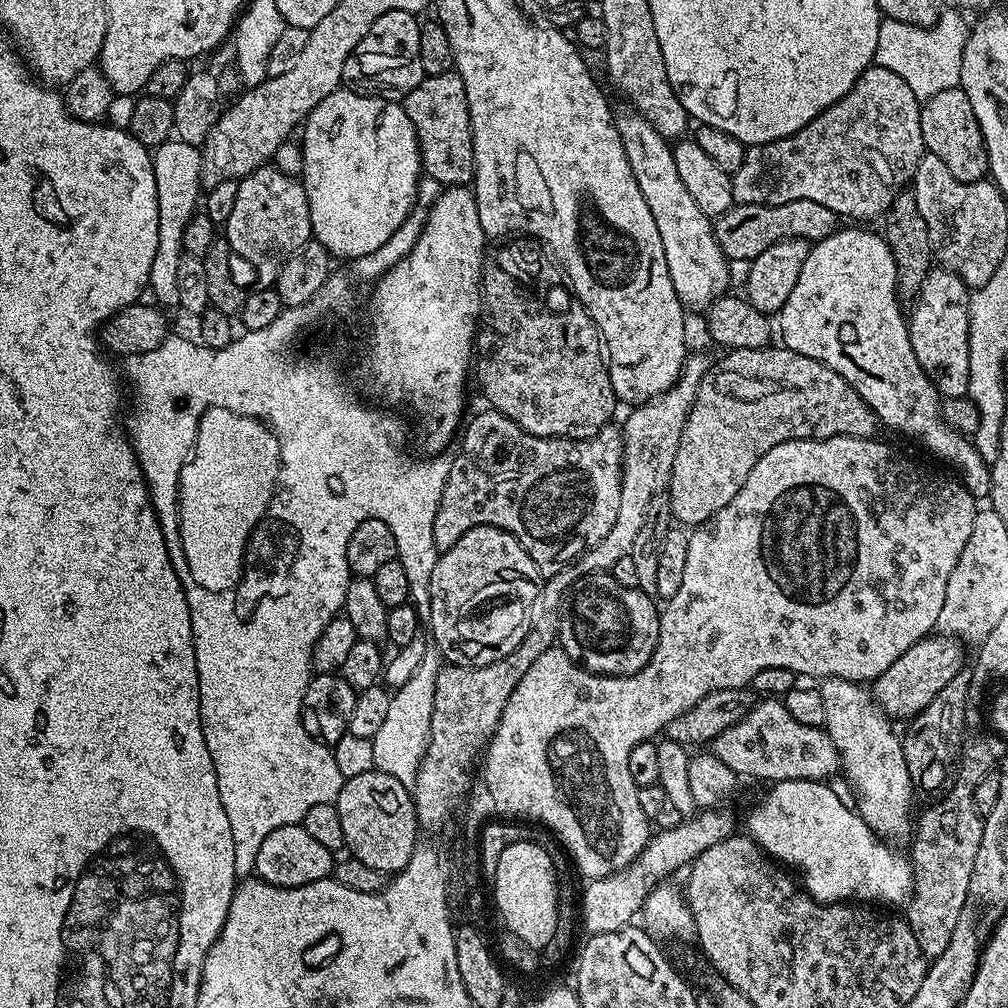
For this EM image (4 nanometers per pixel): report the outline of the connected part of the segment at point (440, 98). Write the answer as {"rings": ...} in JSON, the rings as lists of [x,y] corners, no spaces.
{"rings":[[[455,70],[437,76],[425,76],[414,90],[402,98],[402,107],[410,126],[414,126],[420,144],[423,171],[440,186],[468,186],[476,175],[474,138],[470,126],[470,106],[466,102],[466,86]]]}

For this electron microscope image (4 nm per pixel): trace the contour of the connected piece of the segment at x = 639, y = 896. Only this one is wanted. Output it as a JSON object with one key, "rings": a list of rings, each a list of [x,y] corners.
{"rings":[[[720,806],[705,808],[687,817],[678,826],[657,831],[640,851],[638,858],[627,864],[621,872],[588,880],[585,883],[584,897],[580,900],[580,916],[584,919],[585,933],[597,936],[610,930],[629,927],[635,921],[632,919],[641,915],[644,899],[657,884],[671,877],[668,876],[671,872],[691,865],[698,854],[702,854],[702,850],[710,850],[714,842],[722,842],[727,836],[733,835],[737,831],[736,824],[732,821],[731,814],[723,812],[724,810]]]}

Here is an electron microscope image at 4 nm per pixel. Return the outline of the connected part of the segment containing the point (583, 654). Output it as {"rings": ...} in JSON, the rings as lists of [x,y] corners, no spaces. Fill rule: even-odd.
{"rings":[[[611,571],[595,572],[582,578],[564,598],[564,607],[560,609],[559,647],[575,664],[587,672],[596,672],[600,676],[629,676],[638,674],[650,662],[660,637],[660,613],[657,601],[649,593],[639,588],[620,586]]]}

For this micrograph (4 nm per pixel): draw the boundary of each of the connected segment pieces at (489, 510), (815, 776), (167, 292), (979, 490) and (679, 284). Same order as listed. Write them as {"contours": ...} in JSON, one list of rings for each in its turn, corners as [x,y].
{"contours":[[[[488,406],[485,409],[485,412],[478,413],[472,421],[469,419],[463,425],[462,435],[459,437],[459,440],[461,439],[460,453],[451,457],[452,465],[448,471],[446,486],[442,490],[442,498],[438,502],[438,510],[434,514],[434,526],[432,527],[437,553],[450,550],[450,546],[454,546],[454,542],[458,542],[458,538],[462,538],[462,534],[466,534],[466,530],[470,530],[474,526],[494,526],[506,530],[514,538],[518,538],[522,550],[526,550],[526,554],[530,554],[530,558],[534,558],[541,573],[557,572],[564,565],[580,559],[589,548],[598,546],[598,542],[602,542],[602,538],[606,538],[606,534],[610,534],[610,526],[614,526],[614,518],[618,518],[618,498],[622,498],[620,463],[624,460],[624,437],[621,429],[617,425],[615,428],[615,423],[609,422],[604,425],[602,430],[598,430],[592,436],[587,436],[585,440],[570,440],[562,436],[535,436],[522,430],[522,426],[518,426],[495,408]]],[[[764,698],[753,703],[751,710],[734,726],[722,730],[710,744],[710,751],[737,777],[753,776],[756,780],[827,781],[841,771],[840,755],[823,727],[805,726],[786,710],[783,699]]],[[[169,138],[168,141],[158,145],[152,152],[152,169],[154,170],[154,182],[158,194],[158,250],[154,254],[154,263],[150,266],[148,288],[150,292],[156,295],[154,300],[159,307],[165,310],[171,310],[171,308],[176,310],[180,308],[178,302],[178,258],[185,253],[184,235],[186,234],[186,226],[190,222],[190,218],[197,215],[198,205],[202,200],[204,157],[197,145]]],[[[864,226],[848,227],[852,228],[841,227],[831,232],[825,240],[817,240],[812,244],[806,263],[798,274],[798,283],[794,285],[790,298],[786,298],[786,306],[782,306],[778,313],[783,347],[830,366],[830,370],[846,378],[846,382],[858,390],[866,406],[876,413],[877,421],[883,427],[885,424],[904,436],[921,440],[926,451],[933,452],[938,459],[945,460],[953,468],[951,471],[970,490],[972,496],[991,497],[992,470],[982,454],[978,454],[975,443],[968,438],[944,440],[950,436],[950,429],[944,420],[942,397],[932,385],[931,378],[922,370],[918,358],[914,358],[914,346],[910,346],[908,337],[908,321],[905,313],[900,313],[902,304],[896,295],[896,267],[890,246],[879,231],[867,232]]],[[[627,111],[615,117],[616,130],[626,150],[626,162],[630,162],[630,170],[634,170],[634,182],[638,182],[638,190],[642,190],[642,198],[646,198],[646,206],[650,206],[650,214],[654,214],[654,222],[658,225],[670,282],[674,282],[674,290],[685,309],[707,309],[716,297],[725,295],[730,261],[722,246],[718,246],[713,221],[698,210],[694,197],[686,191],[674,167],[672,144],[658,134],[646,118],[636,115],[635,111]]]]}

